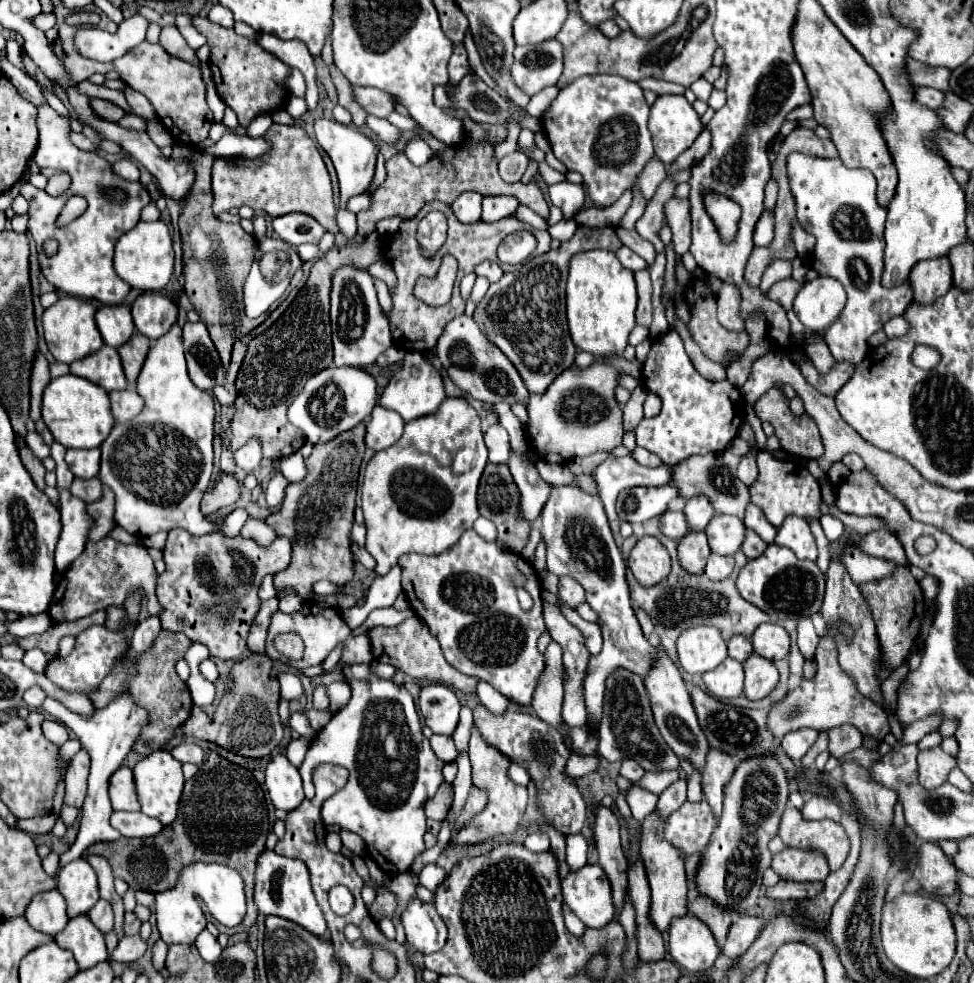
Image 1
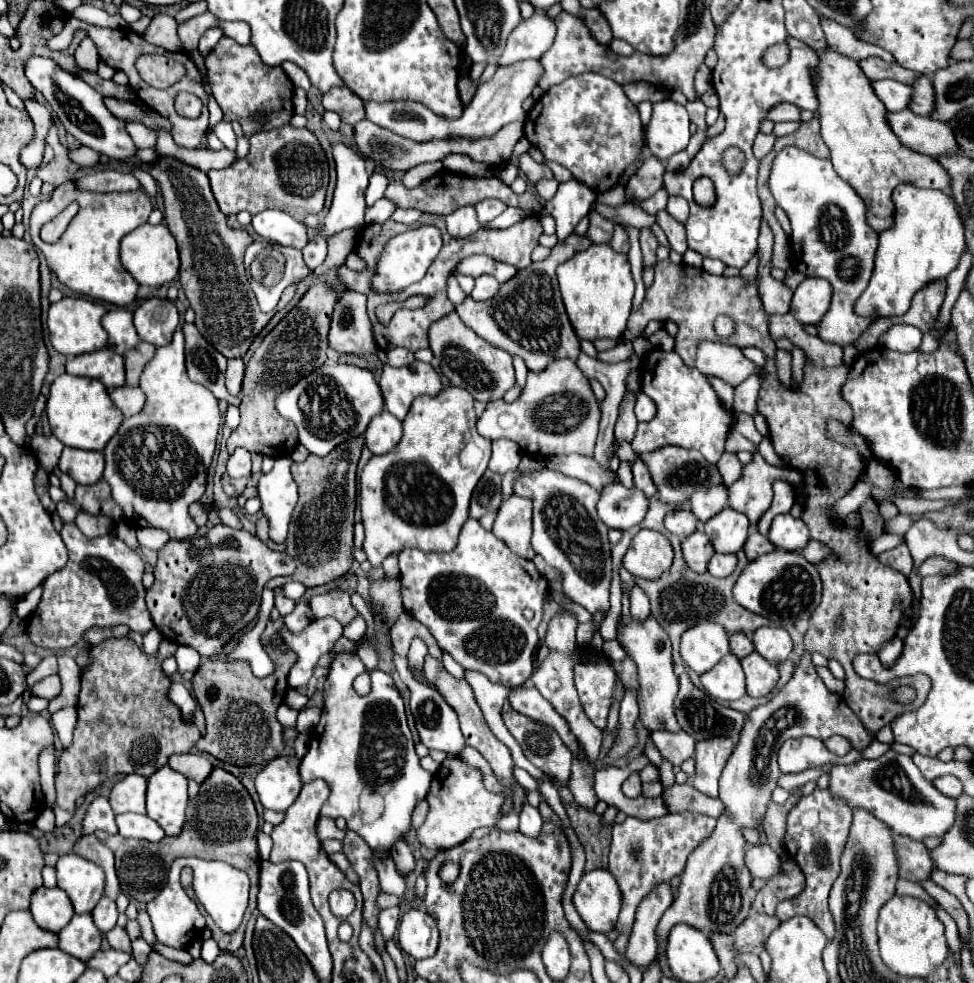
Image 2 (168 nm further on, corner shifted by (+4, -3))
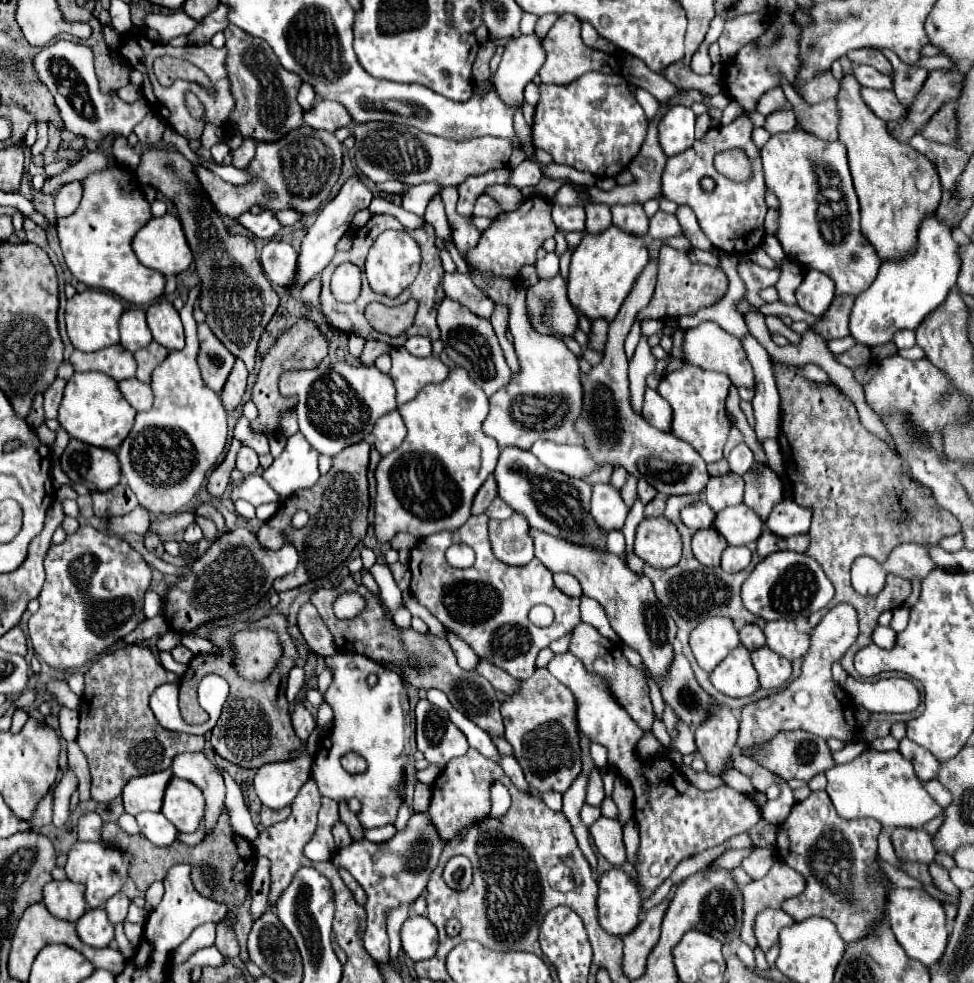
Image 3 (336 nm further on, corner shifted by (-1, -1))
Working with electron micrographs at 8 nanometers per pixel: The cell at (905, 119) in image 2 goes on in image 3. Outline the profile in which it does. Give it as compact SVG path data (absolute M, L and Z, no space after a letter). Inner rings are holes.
M862 87L862 97L866 105L884 121L900 121L908 113L908 109L898 101L898 97L892 91L876 91Z

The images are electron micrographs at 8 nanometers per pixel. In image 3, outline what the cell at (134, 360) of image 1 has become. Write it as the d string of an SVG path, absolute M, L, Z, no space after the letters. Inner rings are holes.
M152 341L148 347L144 347L138 353L134 353L136 363L138 363L136 379L142 381L142 383L150 383L150 373L154 371L154 367L158 367L164 361L166 355L168 355L168 349L158 345L156 341Z

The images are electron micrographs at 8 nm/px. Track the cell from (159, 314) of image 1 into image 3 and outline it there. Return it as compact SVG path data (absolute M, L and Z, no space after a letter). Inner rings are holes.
M168 301L152 303L146 311L146 321L152 331L154 341L164 345L166 349L182 349L184 347L184 333L178 311Z

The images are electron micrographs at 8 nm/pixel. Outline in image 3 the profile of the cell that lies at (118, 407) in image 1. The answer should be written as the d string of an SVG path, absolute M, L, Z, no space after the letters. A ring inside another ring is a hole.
M126 379L118 383L122 397L136 409L136 411L148 411L152 407L152 389L146 383L140 383L138 379Z

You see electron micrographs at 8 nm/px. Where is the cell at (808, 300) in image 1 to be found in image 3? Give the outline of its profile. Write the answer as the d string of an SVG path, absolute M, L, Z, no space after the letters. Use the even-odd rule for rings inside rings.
M808 271L804 275L804 281L796 289L796 299L800 309L806 313L812 313L814 317L822 317L834 297L834 281L818 271Z

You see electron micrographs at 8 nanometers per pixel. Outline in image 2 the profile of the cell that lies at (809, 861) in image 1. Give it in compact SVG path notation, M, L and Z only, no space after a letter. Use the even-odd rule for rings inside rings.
M769 845L763 847L749 847L745 851L745 865L753 877L769 879L779 873L779 857Z

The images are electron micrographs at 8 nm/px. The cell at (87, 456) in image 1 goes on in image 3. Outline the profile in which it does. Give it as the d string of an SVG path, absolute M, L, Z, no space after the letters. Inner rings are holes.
M70 439L62 453L62 471L90 491L106 491L120 481L118 457L110 449L86 445L78 439Z

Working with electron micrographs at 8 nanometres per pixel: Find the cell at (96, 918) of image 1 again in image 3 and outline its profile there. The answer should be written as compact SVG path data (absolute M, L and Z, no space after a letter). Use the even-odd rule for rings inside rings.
M116 893L112 895L108 901L106 901L106 913L108 913L108 919L110 923L122 923L126 919L126 913L128 913L128 905L130 905L130 899L124 895L124 893Z

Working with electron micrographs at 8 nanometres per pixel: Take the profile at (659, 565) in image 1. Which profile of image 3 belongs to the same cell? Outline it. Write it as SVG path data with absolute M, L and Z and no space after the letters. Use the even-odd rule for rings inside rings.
M648 517L636 529L634 553L650 567L664 569L676 565L682 553L682 539L678 529L664 517Z

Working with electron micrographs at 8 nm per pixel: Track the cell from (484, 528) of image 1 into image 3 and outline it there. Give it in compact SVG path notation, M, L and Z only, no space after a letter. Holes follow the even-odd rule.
M500 497L494 499L492 505L486 509L486 515L488 515L490 519L506 519L506 517L510 517L512 513L514 513L512 507L510 507L506 501L502 501Z

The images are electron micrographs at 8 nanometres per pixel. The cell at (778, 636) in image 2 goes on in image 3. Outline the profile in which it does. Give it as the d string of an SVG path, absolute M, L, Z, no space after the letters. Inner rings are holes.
M768 621L764 627L766 645L784 659L800 659L808 651L808 633L798 633L794 621Z

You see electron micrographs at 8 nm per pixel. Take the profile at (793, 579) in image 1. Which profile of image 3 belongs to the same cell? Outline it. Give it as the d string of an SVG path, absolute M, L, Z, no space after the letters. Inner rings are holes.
M776 551L764 557L742 585L744 607L756 617L762 617L766 621L774 619L792 621L798 617L810 617L814 611L826 607L832 597L834 587L830 579L824 575L822 567L810 555L794 551Z

